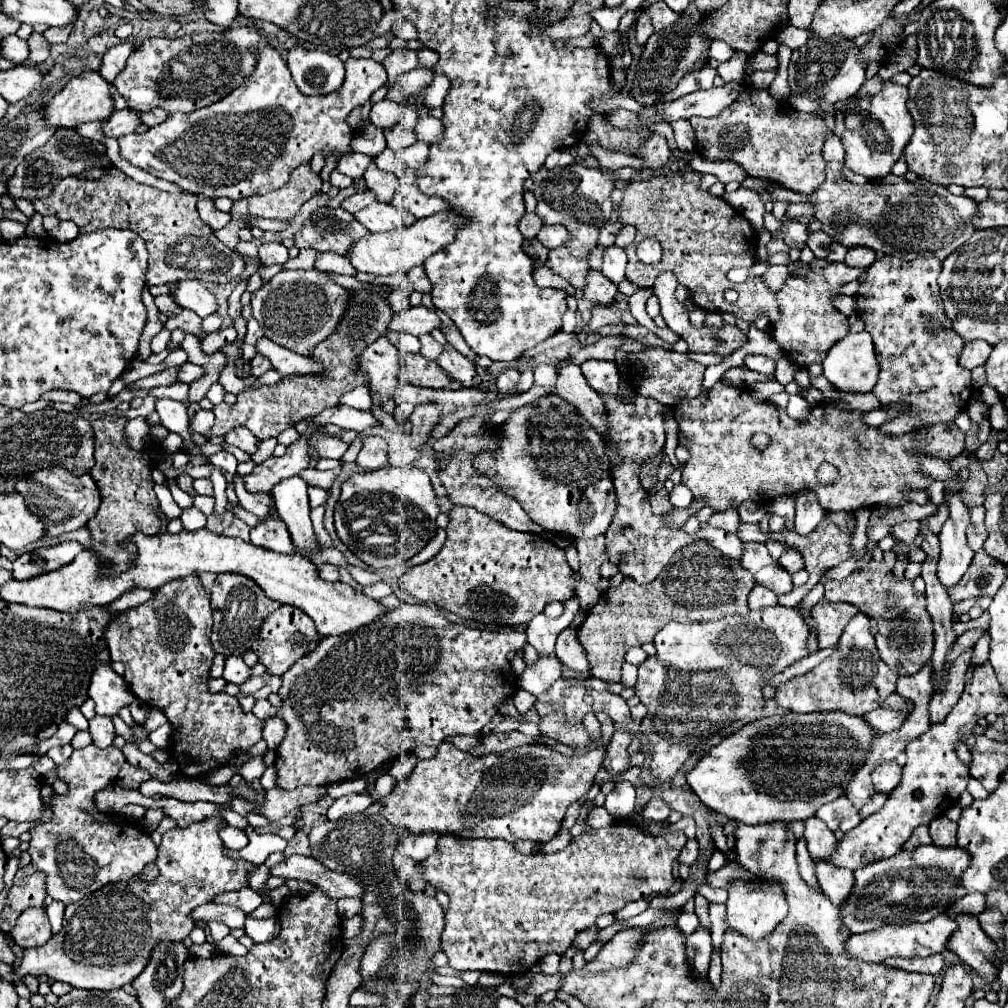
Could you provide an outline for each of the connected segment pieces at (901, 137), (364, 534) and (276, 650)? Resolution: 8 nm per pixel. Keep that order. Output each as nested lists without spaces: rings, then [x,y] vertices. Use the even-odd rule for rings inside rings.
[[[884,82],[882,92],[866,98],[848,98],[844,126],[846,132],[842,136],[842,144],[846,148],[846,166],[866,176],[868,180],[878,180],[890,174],[896,160],[904,154],[906,142],[910,142],[914,134],[914,120],[906,108],[908,88],[892,82]]]
[[[386,466],[374,474],[352,474],[342,484],[342,494],[334,510],[334,524],[338,538],[366,566],[378,570],[404,564],[418,554],[436,536],[438,514],[438,500],[426,472],[414,466]]]
[[[284,604],[274,614],[270,614],[270,618],[266,618],[266,622],[262,624],[258,642],[254,642],[254,654],[268,668],[268,674],[280,676],[292,666],[292,662],[306,656],[306,652],[314,650],[314,646],[318,646],[318,642],[320,642],[320,636],[314,630],[314,624],[310,622],[310,618],[306,618],[306,614],[302,614],[298,608]]]

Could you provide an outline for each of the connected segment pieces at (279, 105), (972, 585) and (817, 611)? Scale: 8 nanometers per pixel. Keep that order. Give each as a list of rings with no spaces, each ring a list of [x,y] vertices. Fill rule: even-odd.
[[[266,44],[258,50],[254,72],[228,96],[224,96],[222,100],[206,108],[194,110],[192,114],[176,112],[166,122],[150,128],[144,134],[122,136],[118,140],[120,154],[132,166],[138,166],[146,172],[154,172],[156,178],[174,182],[186,192],[212,198],[212,200],[214,198],[240,200],[254,194],[274,192],[290,180],[292,170],[296,170],[302,164],[310,164],[316,152],[322,152],[324,160],[328,156],[342,158],[344,154],[352,152],[350,142],[354,140],[356,130],[348,126],[346,116],[356,106],[364,106],[370,100],[372,92],[384,86],[386,70],[382,64],[370,58],[368,60],[348,58],[344,66],[346,66],[346,78],[338,90],[326,96],[306,96],[298,90],[298,86],[294,86],[294,80],[290,78],[290,72],[282,54],[272,44]]]
[[[980,550],[974,554],[972,564],[962,580],[948,590],[948,596],[952,602],[960,602],[972,596],[994,596],[1004,580],[1006,566],[994,562],[994,558],[986,556],[984,550]]]
[[[822,598],[818,604],[820,606],[812,608],[812,618],[816,620],[820,630],[818,646],[828,648],[840,640],[846,624],[860,612],[860,608],[848,602],[830,602],[826,598]]]

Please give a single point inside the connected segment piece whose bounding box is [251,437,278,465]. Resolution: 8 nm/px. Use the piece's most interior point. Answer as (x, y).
(267, 446)

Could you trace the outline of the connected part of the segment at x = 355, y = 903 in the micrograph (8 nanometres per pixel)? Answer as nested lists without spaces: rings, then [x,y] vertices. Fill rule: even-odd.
[[[344,898],[338,902],[338,910],[342,914],[342,918],[350,918],[350,916],[356,916],[362,912],[362,900],[352,900],[352,898]]]

